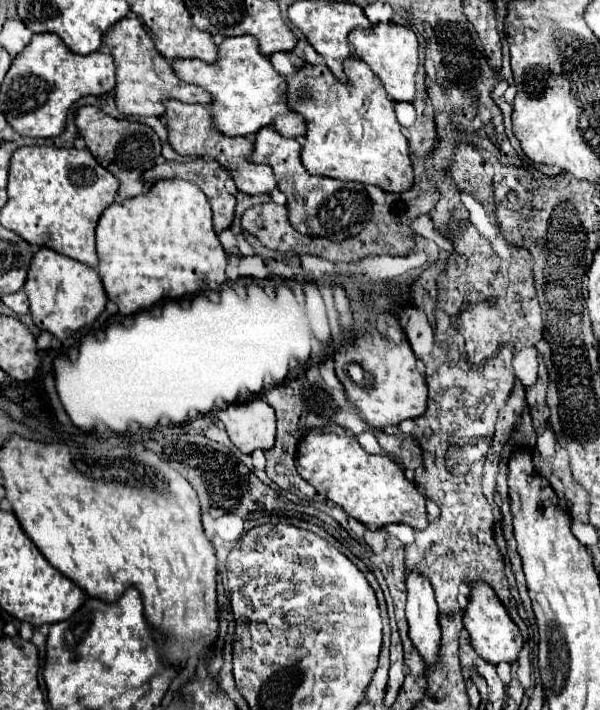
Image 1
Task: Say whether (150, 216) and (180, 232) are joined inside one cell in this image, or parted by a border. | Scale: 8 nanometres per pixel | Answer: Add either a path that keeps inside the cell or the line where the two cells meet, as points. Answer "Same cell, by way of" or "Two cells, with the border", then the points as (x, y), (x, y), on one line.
Same cell, by way of (160, 225)

